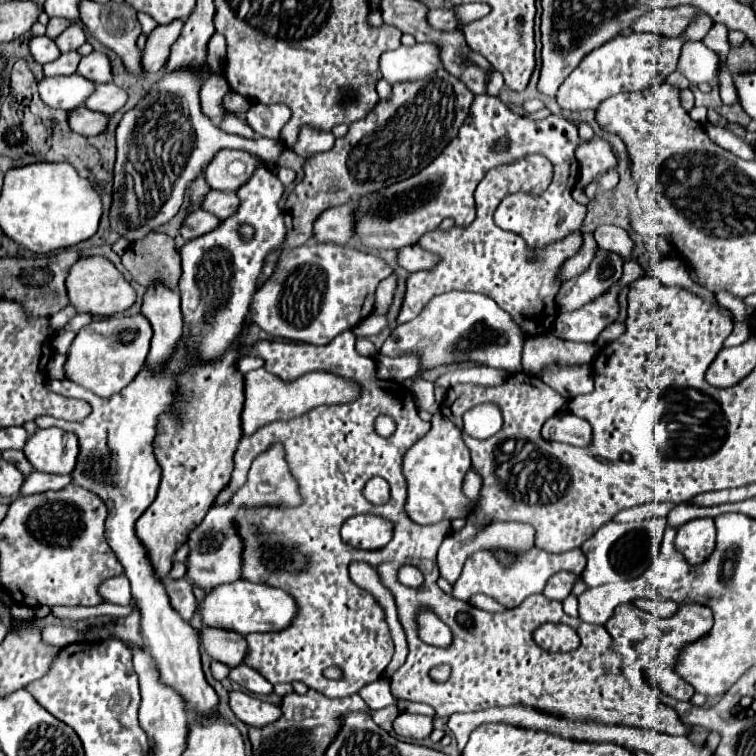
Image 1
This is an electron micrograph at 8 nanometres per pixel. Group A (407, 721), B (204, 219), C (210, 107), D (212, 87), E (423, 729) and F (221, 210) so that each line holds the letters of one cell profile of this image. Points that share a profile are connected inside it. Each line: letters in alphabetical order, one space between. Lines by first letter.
A E
B
C D
F

